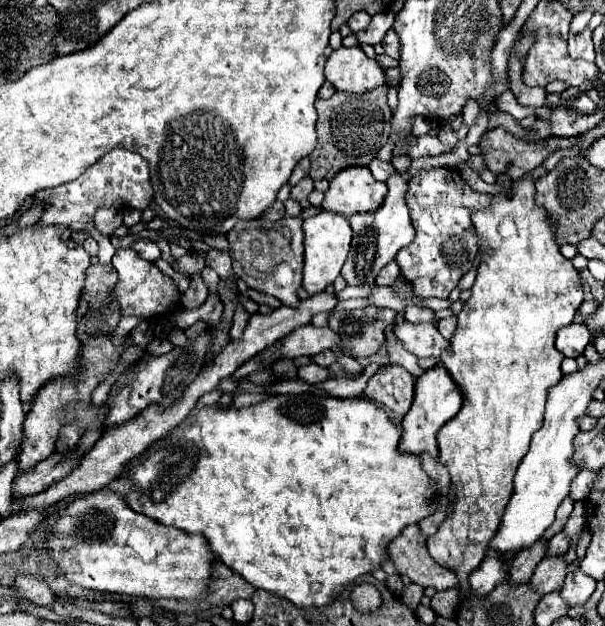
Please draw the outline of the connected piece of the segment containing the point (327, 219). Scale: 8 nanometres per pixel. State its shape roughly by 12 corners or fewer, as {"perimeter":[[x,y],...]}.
{"perimeter":[[344,216],[306,218],[304,290],[324,292],[350,252]]}

